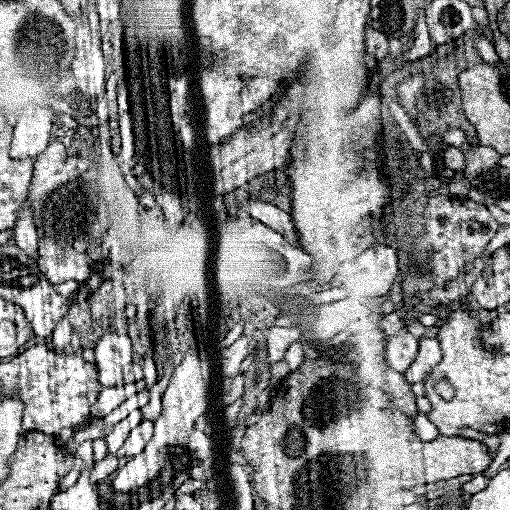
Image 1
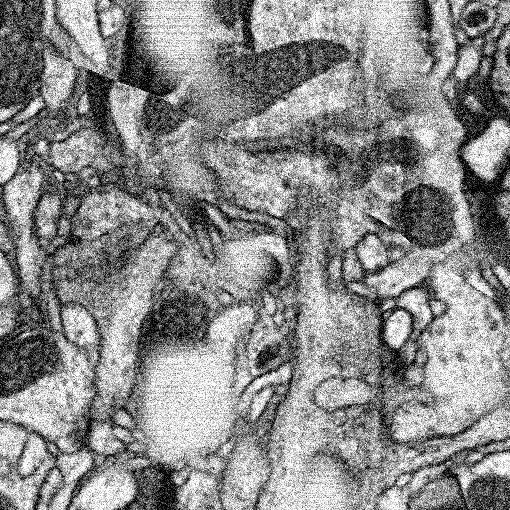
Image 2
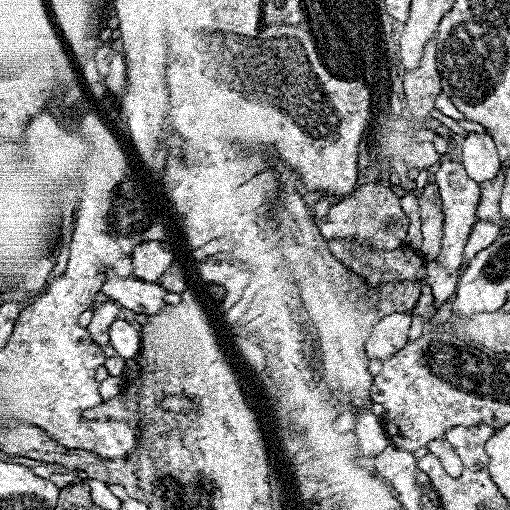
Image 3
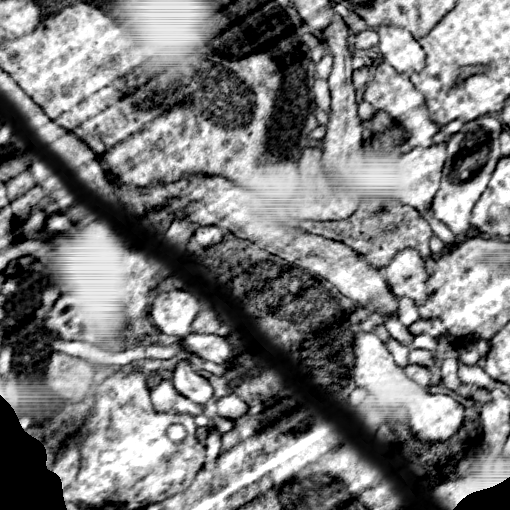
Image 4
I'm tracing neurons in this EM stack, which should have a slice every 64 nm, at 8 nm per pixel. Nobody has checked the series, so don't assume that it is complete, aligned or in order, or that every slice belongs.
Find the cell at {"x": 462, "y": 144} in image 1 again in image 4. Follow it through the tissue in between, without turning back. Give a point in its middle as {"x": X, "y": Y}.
{"x": 35, "y": 227}

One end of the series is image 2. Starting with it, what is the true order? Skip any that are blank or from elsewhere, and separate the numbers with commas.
2, 3, 4, 1

